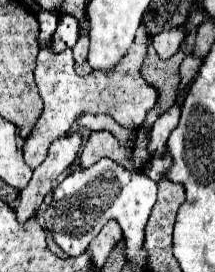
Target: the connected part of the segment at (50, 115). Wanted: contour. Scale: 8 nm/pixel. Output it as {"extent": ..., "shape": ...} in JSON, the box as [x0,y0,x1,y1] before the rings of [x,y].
{"extent":[24,25,158,169],"shape":[[[140,25],[136,31],[136,39],[130,45],[128,55],[122,57],[122,61],[116,65],[116,69],[92,71],[86,77],[76,75],[72,49],[66,49],[62,53],[54,53],[50,45],[40,49],[34,77],[36,77],[40,97],[44,101],[44,111],[38,117],[32,133],[28,135],[28,139],[24,143],[24,161],[28,167],[36,169],[46,159],[50,143],[56,141],[58,137],[66,135],[70,131],[70,127],[74,125],[76,117],[82,113],[112,115],[112,119],[116,123],[120,123],[122,127],[128,127],[128,129],[138,129],[144,123],[146,113],[156,105],[156,99],[158,99],[158,89],[148,85],[140,77],[140,65],[146,57],[146,41],[148,41],[146,27]]]}

